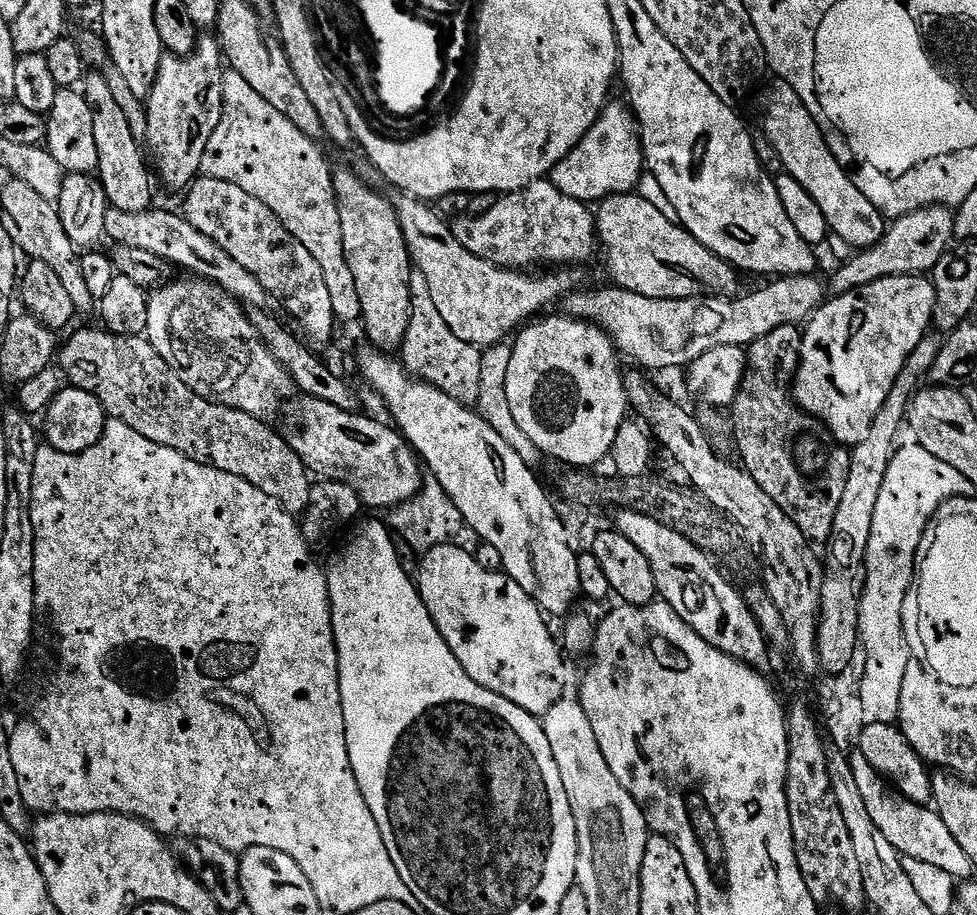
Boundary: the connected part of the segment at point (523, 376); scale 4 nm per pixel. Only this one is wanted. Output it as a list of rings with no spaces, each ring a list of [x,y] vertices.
[[[562,312],[548,315],[529,321],[515,335],[515,342],[509,349],[508,368],[503,373],[502,381],[502,396],[508,402],[508,409],[516,425],[527,435],[532,445],[536,442],[536,428],[543,428],[538,421],[540,412],[534,406],[534,397],[539,397],[540,384],[546,375],[557,372],[562,381],[570,382],[572,368],[584,368],[584,360],[588,360],[588,364],[596,368],[592,376],[600,376],[600,380],[592,380],[592,384],[584,384],[584,388],[592,388],[596,396],[604,392],[604,400],[592,400],[592,420],[596,420],[596,416],[604,416],[604,420],[608,420],[612,412],[620,412],[620,386],[624,383],[622,369],[616,361],[618,349],[612,344],[605,329]]]

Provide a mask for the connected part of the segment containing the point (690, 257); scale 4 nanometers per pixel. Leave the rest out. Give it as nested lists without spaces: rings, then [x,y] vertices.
[[[638,192],[612,194],[599,201],[594,221],[603,263],[595,265],[597,266],[594,270],[595,274],[602,276],[606,272],[611,285],[630,292],[642,293],[654,301],[702,296],[735,299],[742,290],[740,289],[741,275],[739,271],[727,260],[714,255],[710,249],[706,249],[687,229],[674,221],[668,214],[667,217],[656,205],[639,194]]]

